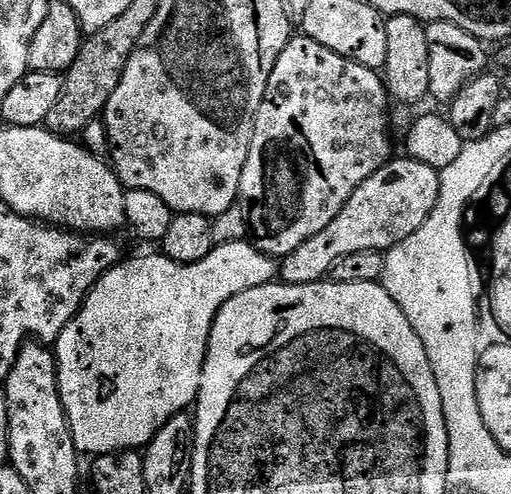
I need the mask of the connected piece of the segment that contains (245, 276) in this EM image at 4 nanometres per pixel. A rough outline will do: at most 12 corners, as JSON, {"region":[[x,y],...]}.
{"region":[[122,259],[55,345],[78,453],[197,403],[209,335],[279,264]]}

